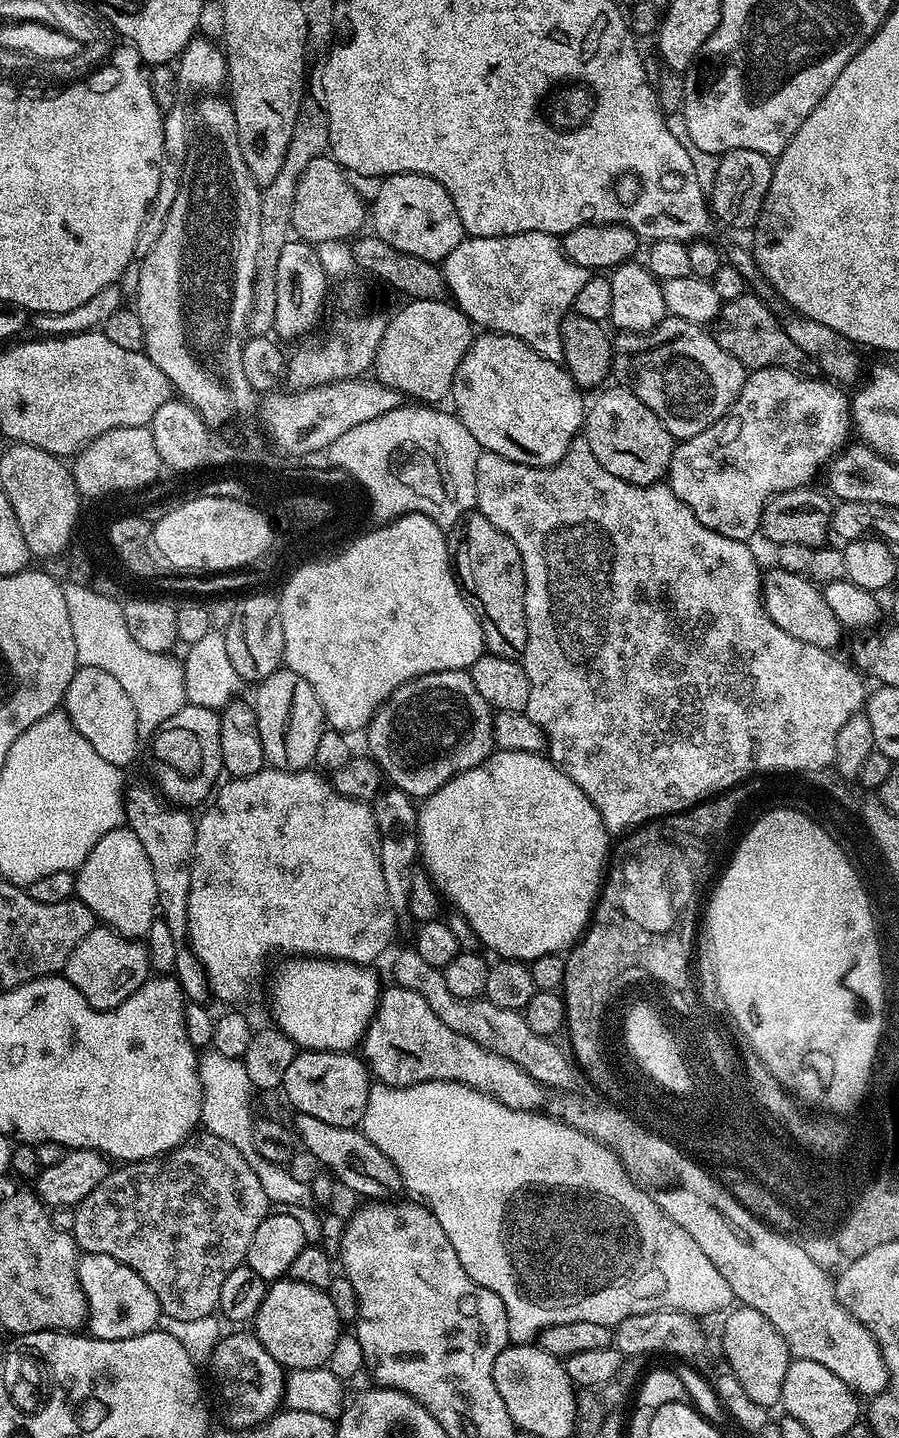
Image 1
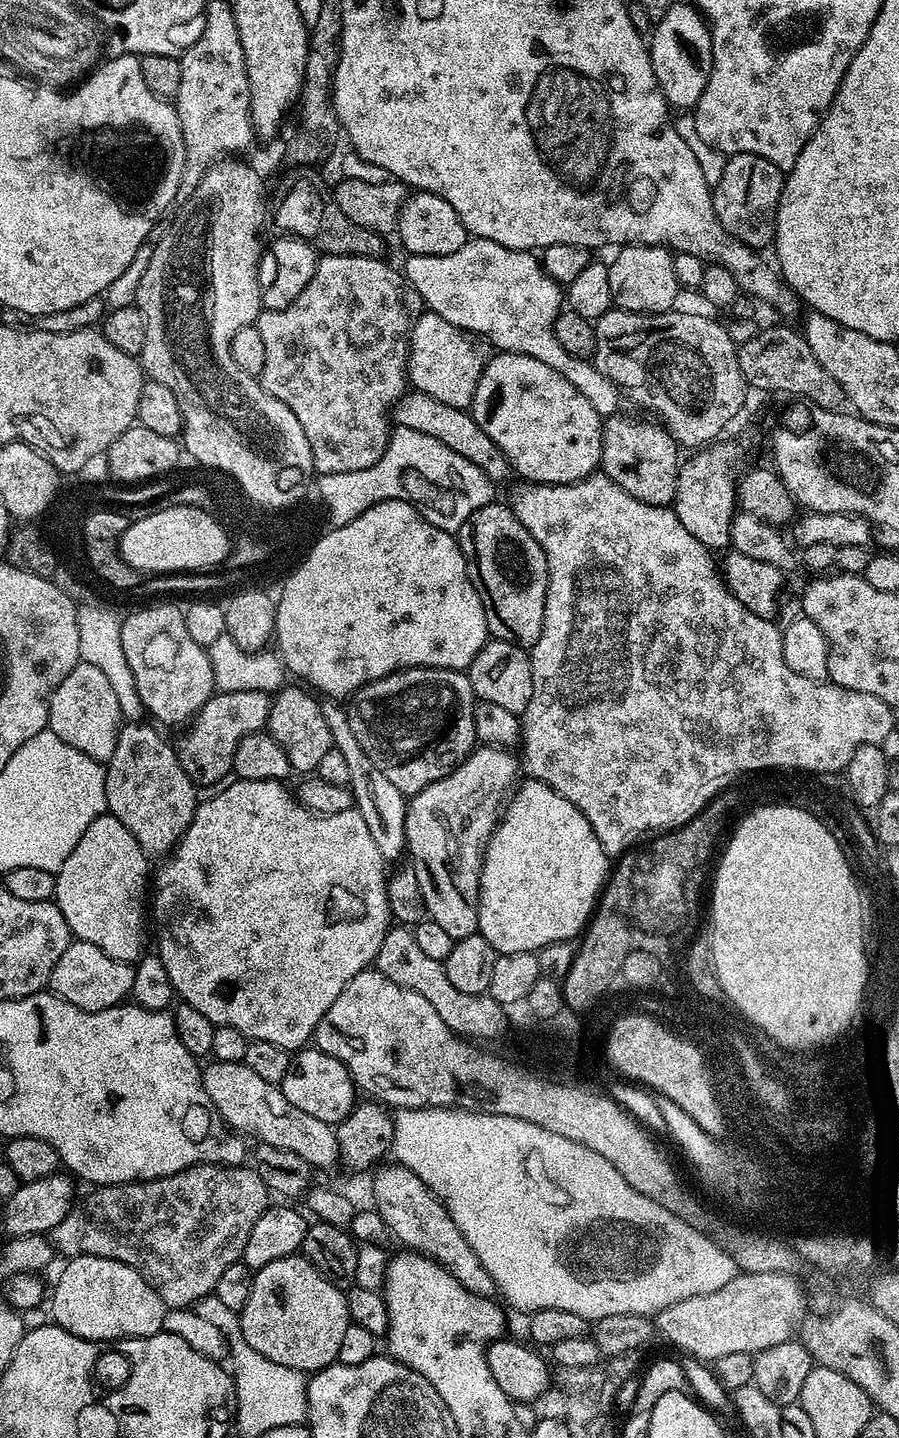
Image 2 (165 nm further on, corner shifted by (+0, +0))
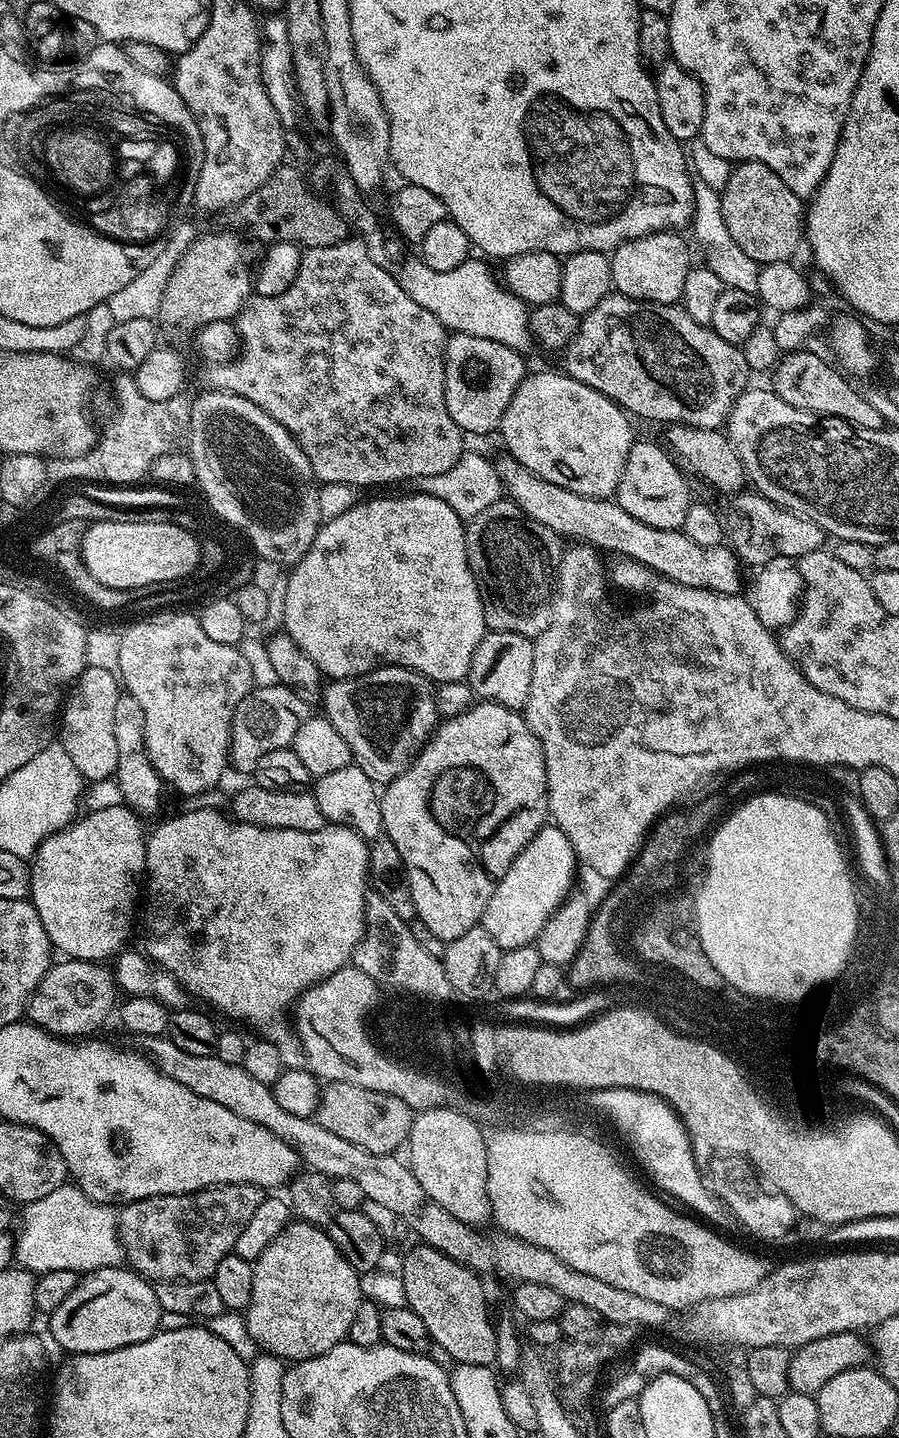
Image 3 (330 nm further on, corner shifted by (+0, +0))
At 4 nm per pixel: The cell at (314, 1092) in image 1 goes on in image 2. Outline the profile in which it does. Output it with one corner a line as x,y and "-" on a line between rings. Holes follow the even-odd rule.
305,1046
293,1055
290,1070
278,1087
290,1106
298,1106
298,1110
333,1126
343,1122
358,1103
358,1089
348,1067
318,1046

